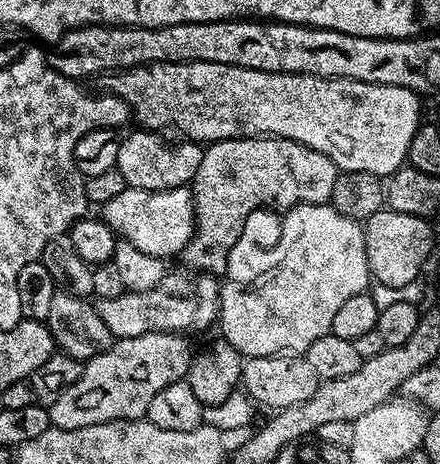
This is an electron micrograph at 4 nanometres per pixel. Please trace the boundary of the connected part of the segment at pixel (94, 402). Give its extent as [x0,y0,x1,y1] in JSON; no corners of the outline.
[49,331,195,429]

